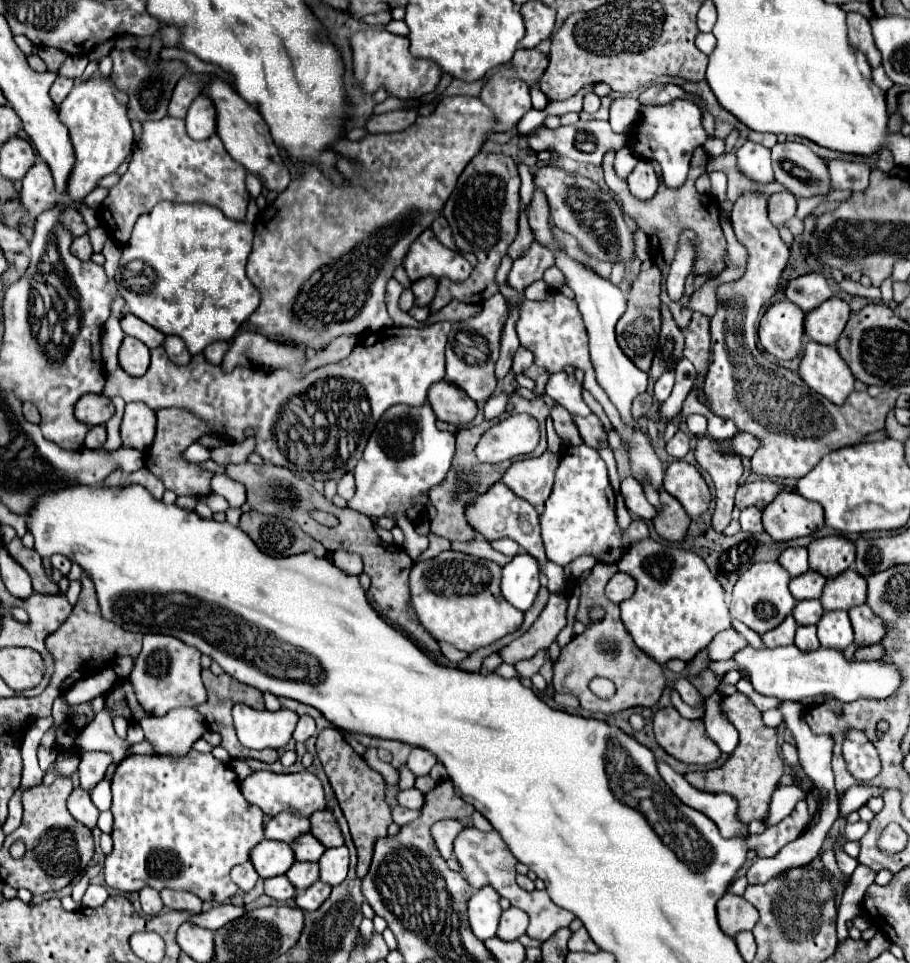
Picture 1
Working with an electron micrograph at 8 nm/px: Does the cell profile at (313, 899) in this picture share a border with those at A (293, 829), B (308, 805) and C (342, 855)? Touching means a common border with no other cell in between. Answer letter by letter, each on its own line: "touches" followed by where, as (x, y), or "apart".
A: apart
B: apart
C: touches (326, 882)

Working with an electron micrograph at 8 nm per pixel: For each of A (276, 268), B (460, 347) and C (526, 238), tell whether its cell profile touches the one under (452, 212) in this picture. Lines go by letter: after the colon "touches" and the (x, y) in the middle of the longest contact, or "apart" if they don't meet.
A: touches (457, 180)
B: touches (491, 296)
C: touches (516, 231)

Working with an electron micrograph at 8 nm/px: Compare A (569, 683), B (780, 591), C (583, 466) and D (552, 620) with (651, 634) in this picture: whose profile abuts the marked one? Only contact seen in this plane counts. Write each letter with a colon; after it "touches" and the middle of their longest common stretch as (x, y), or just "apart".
A: touches (634, 641)
B: touches (728, 607)
C: touches (629, 547)
D: apart

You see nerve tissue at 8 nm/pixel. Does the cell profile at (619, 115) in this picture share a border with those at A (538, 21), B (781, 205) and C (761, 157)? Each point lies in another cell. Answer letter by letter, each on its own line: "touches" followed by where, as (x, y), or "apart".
A: apart
B: apart
C: apart

